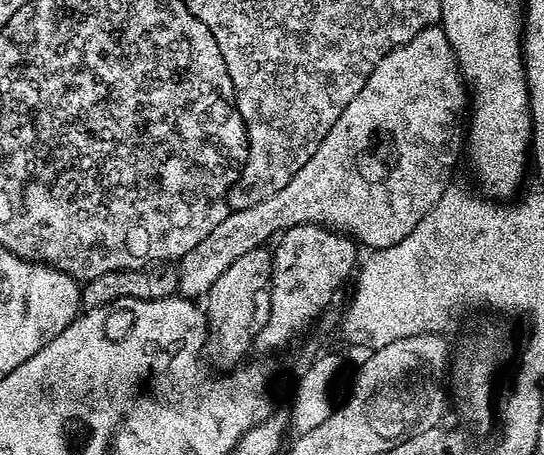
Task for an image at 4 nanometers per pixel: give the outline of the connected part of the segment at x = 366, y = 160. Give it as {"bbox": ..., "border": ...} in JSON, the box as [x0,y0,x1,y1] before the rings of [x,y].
{"bbox":[178,26,469,298],"border":[[[439,26],[421,30],[421,34],[417,34],[399,48],[394,48],[389,54],[385,54],[385,58],[381,58],[381,62],[377,62],[377,66],[373,70],[373,74],[369,74],[365,86],[361,86],[361,90],[353,98],[353,102],[349,102],[349,106],[345,106],[345,110],[341,110],[341,118],[337,118],[337,122],[333,122],[333,130],[329,130],[329,134],[325,134],[325,138],[321,138],[321,146],[317,146],[317,150],[313,150],[313,158],[309,158],[309,162],[305,162],[305,166],[301,166],[301,170],[297,170],[297,174],[293,174],[293,178],[281,191],[273,194],[273,198],[266,198],[265,201],[250,206],[249,209],[228,211],[225,222],[220,222],[213,229],[213,234],[209,234],[209,238],[201,238],[201,242],[197,242],[197,246],[193,250],[189,250],[189,254],[185,254],[178,261],[178,295],[184,298],[206,297],[213,282],[217,282],[217,278],[221,278],[221,274],[225,274],[225,270],[229,270],[229,266],[233,266],[233,262],[237,262],[237,258],[241,258],[241,254],[249,254],[249,250],[264,247],[270,236],[278,237],[293,226],[322,224],[324,228],[334,228],[336,232],[350,236],[356,245],[362,246],[364,249],[367,247],[367,250],[394,246],[397,242],[401,242],[401,238],[405,238],[405,234],[410,234],[413,226],[417,226],[417,222],[421,222],[421,218],[425,218],[425,214],[429,214],[429,210],[433,210],[433,206],[437,206],[437,202],[441,202],[441,194],[445,194],[445,190],[453,182],[454,176],[451,175],[454,174],[459,160],[461,164],[461,157],[465,152],[465,113],[468,108],[469,92],[464,85],[462,74],[459,73],[459,63],[455,52],[449,46],[449,38]]]}

